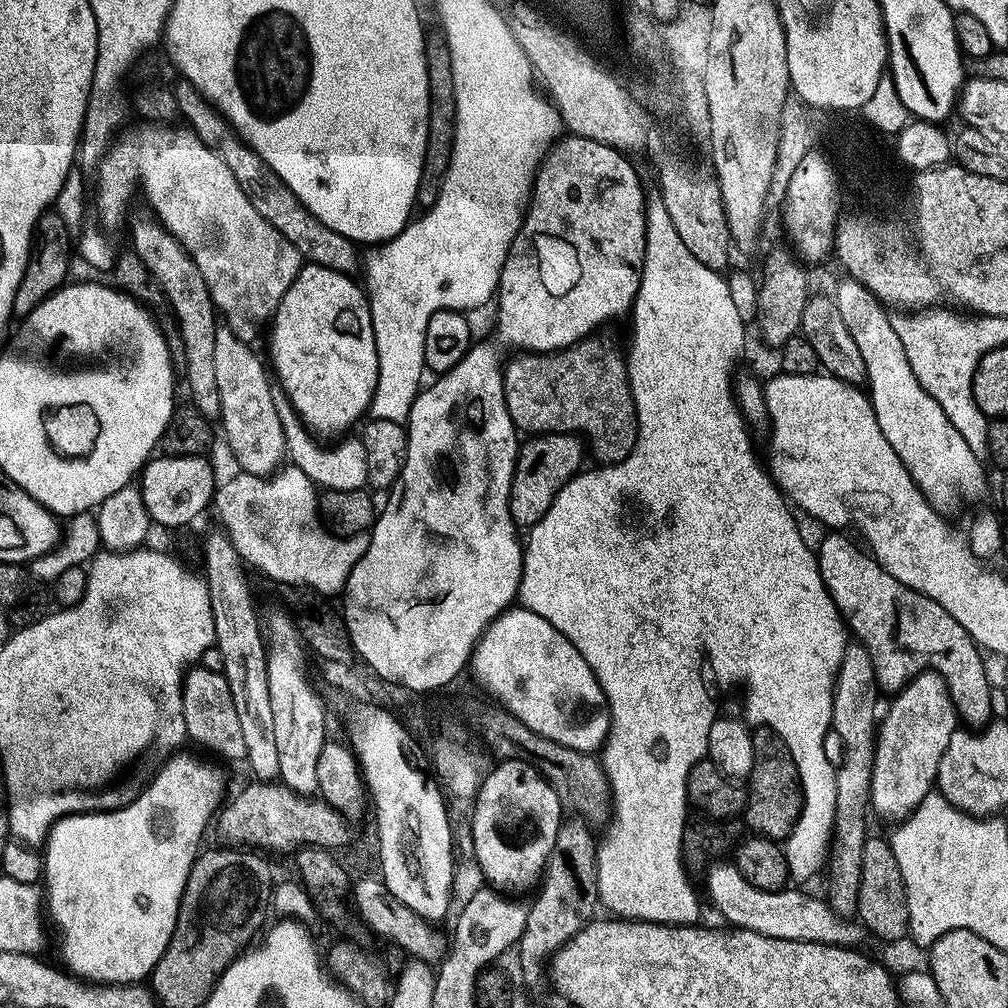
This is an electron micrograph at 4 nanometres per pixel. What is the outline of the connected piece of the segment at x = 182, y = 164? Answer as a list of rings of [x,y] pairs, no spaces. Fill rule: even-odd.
[[[144,122],[141,128],[121,131],[113,139],[112,147],[102,158],[96,179],[96,210],[100,214],[99,223],[116,224],[128,212],[128,203],[136,192],[136,180],[148,199],[151,215],[164,225],[174,239],[188,251],[190,258],[210,290],[210,298],[223,323],[245,342],[255,341],[260,331],[276,314],[276,307],[282,302],[282,294],[290,290],[294,278],[302,267],[302,258],[250,202],[246,190],[238,186],[238,178],[230,174],[230,166],[222,162],[220,155],[196,136],[187,126],[155,124]]]

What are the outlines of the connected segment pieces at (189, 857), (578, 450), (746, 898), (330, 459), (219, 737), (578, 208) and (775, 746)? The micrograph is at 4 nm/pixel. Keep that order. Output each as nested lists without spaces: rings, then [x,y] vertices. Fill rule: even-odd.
[[[180,750],[175,754],[169,755],[172,757],[157,770],[156,777],[148,784],[148,789],[145,792],[138,793],[136,800],[130,801],[125,808],[116,806],[111,810],[93,810],[91,812],[77,812],[74,816],[61,816],[48,829],[48,839],[42,848],[44,858],[42,888],[46,893],[46,912],[50,920],[50,915],[52,915],[52,920],[56,923],[57,930],[60,931],[60,956],[64,959],[63,967],[72,976],[82,981],[91,982],[94,985],[122,985],[147,981],[152,975],[158,958],[162,958],[162,954],[174,934],[174,926],[180,913],[180,903],[182,902],[184,887],[186,886],[186,878],[190,874],[192,864],[202,848],[200,839],[203,838],[204,831],[207,828],[209,831],[218,809],[226,800],[223,774],[210,761],[203,760],[202,757],[195,756],[192,752],[184,751]]]
[[[545,432],[532,434],[528,440],[519,445],[516,453],[516,469],[510,486],[510,518],[516,523],[517,529],[527,530],[533,528],[550,510],[554,498],[570,482],[573,476],[581,471],[580,463],[586,456],[586,444],[579,435],[570,432]]]
[[[716,862],[707,869],[708,876],[708,896],[712,899],[712,904],[725,916],[727,923],[734,928],[745,928],[746,930],[754,930],[758,934],[766,934],[770,938],[786,938],[787,940],[801,940],[802,942],[818,942],[819,944],[834,944],[840,947],[857,947],[863,936],[866,936],[866,930],[859,921],[847,918],[841,918],[835,915],[823,899],[815,900],[812,896],[807,896],[796,886],[783,888],[781,892],[763,892],[754,886],[750,886],[750,882],[746,882],[746,878],[742,878],[742,874],[734,866],[728,868],[724,862]]]
[[[280,390],[275,391],[272,396],[279,421],[283,426],[285,455],[293,467],[302,470],[317,487],[326,490],[360,490],[368,484],[369,466],[366,463],[365,444],[358,436],[345,437],[346,440],[341,439],[336,442],[338,444],[328,448],[320,446],[315,435],[307,428],[307,425],[301,422],[288,396]]]
[[[201,666],[191,667],[185,673],[183,684],[183,721],[187,737],[204,747],[230,759],[243,761],[247,748],[244,741],[232,692],[223,673]]]
[[[565,135],[549,147],[540,171],[536,173],[536,183],[532,185],[532,199],[524,213],[524,221],[506,254],[506,262],[502,266],[500,286],[494,297],[496,304],[496,336],[504,344],[516,348],[520,352],[557,352],[559,348],[568,348],[580,340],[586,340],[597,331],[599,324],[612,320],[615,316],[631,313],[632,303],[636,301],[638,286],[644,269],[644,248],[648,245],[646,232],[646,188],[640,185],[640,176],[631,164],[629,157],[619,148],[612,148],[590,138]]]
[[[763,726],[757,727],[752,741],[754,746],[754,766],[746,779],[748,803],[744,805],[742,820],[748,823],[748,832],[757,836],[764,836],[767,840],[784,842],[794,830],[804,805],[804,792],[800,788],[800,775],[794,766],[794,758],[786,745],[777,739],[776,732]]]

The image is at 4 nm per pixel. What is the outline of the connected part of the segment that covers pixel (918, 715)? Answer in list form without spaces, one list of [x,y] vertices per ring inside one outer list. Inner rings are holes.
[[[931,670],[919,672],[907,686],[895,693],[891,700],[892,705],[889,706],[888,713],[885,716],[883,713],[878,724],[870,808],[884,820],[899,822],[905,816],[909,816],[928,797],[929,792],[933,791],[938,774],[938,762],[942,762],[942,754],[950,742],[950,734],[954,734],[958,726],[958,717],[956,705],[953,704],[952,696],[948,692],[948,684],[939,674]]]

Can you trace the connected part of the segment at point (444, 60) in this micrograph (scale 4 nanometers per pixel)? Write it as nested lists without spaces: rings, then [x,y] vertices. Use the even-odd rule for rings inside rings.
[[[429,35],[424,42],[424,53],[428,63],[428,133],[416,203],[421,209],[427,210],[436,204],[436,199],[440,197],[440,188],[444,185],[444,179],[450,170],[450,158],[454,150],[456,133],[456,91],[454,90],[454,66],[450,62],[448,42],[443,35]]]

